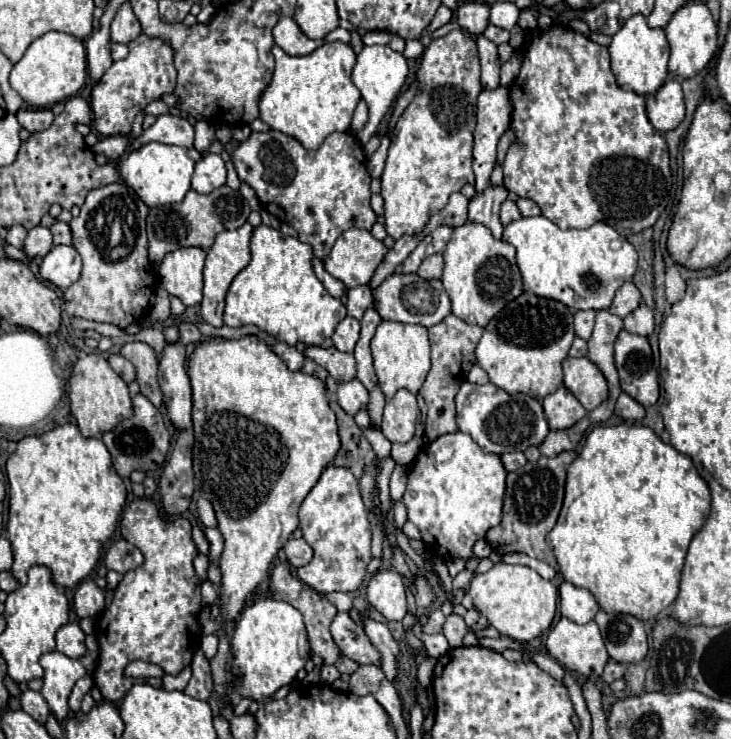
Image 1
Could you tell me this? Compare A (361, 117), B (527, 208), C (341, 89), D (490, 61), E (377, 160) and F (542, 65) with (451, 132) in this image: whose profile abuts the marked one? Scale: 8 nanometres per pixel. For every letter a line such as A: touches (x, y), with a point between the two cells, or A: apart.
A: apart
B: apart
C: apart
D: touches (480, 63)
E: touches (385, 158)
F: apart

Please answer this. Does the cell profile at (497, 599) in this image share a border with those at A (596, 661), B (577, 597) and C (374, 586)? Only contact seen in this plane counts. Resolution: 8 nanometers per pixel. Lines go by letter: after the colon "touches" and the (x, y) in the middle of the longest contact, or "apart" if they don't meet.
A: touches (551, 626)
B: touches (558, 600)
C: apart

